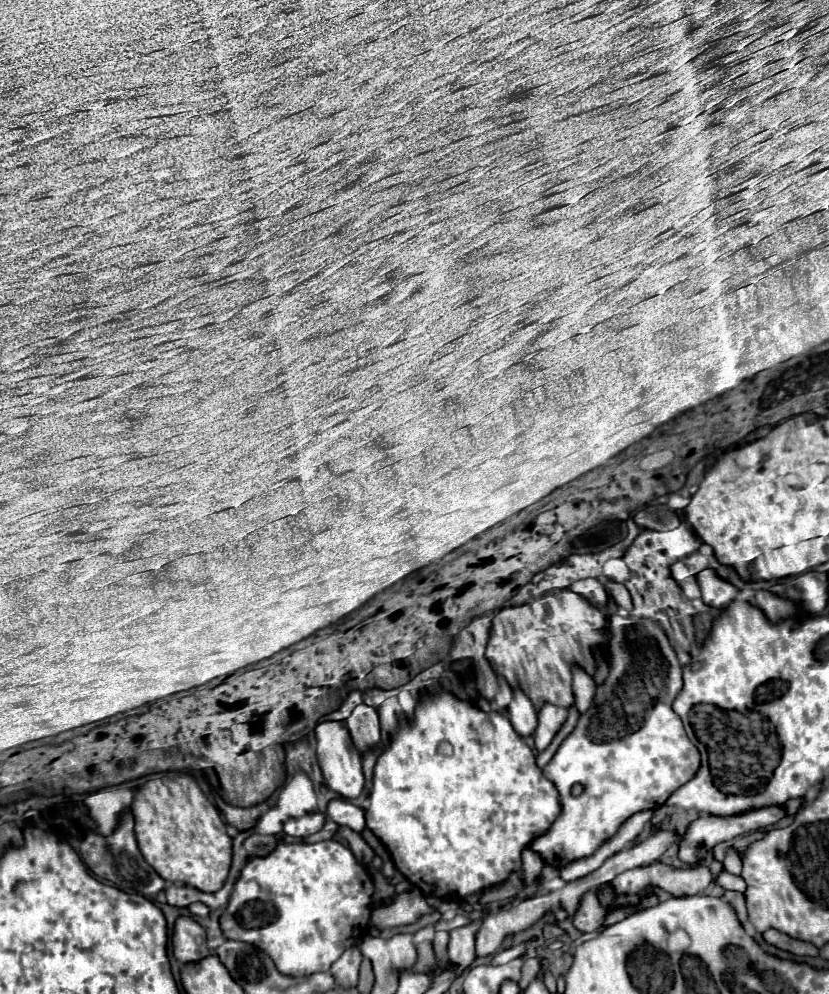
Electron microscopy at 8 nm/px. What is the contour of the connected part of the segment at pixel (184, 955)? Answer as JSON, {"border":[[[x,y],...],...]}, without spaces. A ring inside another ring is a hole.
{"border":[[[180,916],[172,930],[172,954],[178,962],[196,962],[202,958],[200,946],[206,946],[204,928],[190,916]]]}

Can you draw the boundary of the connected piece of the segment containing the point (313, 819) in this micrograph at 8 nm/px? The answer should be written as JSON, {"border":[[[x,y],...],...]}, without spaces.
{"border":[[[312,812],[300,818],[290,818],[284,822],[284,832],[290,836],[298,836],[298,838],[306,838],[310,834],[316,834],[326,822],[326,814],[322,812]]]}

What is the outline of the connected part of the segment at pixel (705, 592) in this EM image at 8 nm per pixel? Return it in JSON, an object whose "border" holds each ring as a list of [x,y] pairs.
{"border":[[[712,568],[702,570],[698,576],[698,584],[702,590],[702,600],[712,608],[724,608],[734,600],[738,588],[726,580],[722,580]]]}

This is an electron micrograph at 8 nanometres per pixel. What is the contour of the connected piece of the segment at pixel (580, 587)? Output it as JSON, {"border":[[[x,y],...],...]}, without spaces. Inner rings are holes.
{"border":[[[584,578],[584,580],[576,580],[572,586],[570,586],[572,592],[580,594],[582,598],[586,598],[588,602],[592,602],[594,606],[606,606],[606,590],[604,586],[596,580],[596,578]]]}

